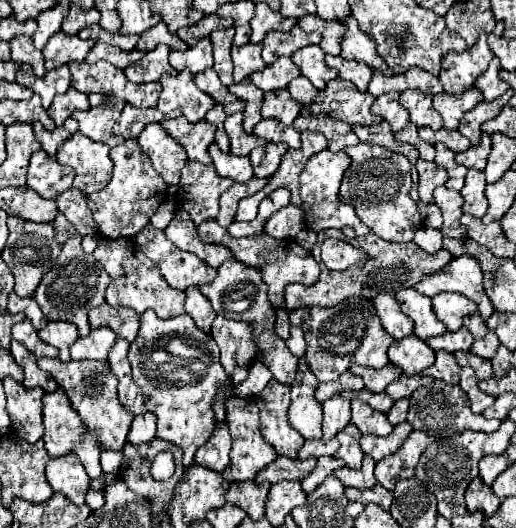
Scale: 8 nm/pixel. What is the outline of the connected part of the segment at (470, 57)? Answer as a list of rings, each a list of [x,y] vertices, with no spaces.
[[[480,35],[480,39],[462,53],[444,55],[444,63],[438,77],[444,85],[444,91],[462,93],[464,89],[470,89],[476,77],[488,67],[492,57],[494,55],[486,43],[486,35]]]

